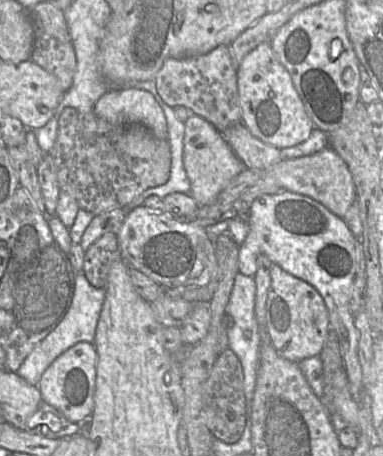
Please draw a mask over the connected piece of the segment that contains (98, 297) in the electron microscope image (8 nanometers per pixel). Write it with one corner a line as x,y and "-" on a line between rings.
74,264
72,266
72,271
75,279
74,293
72,297
72,302
69,307
68,312
62,321
52,330
43,340
41,340
32,350
32,352
25,358
16,374
23,378
28,384
32,386
37,386
42,374
48,368
48,366
63,352
72,347
78,342
88,342
92,343
95,337
96,326
98,323
100,311
105,297
105,291
103,288
93,287
86,279
83,273
78,273
75,271

